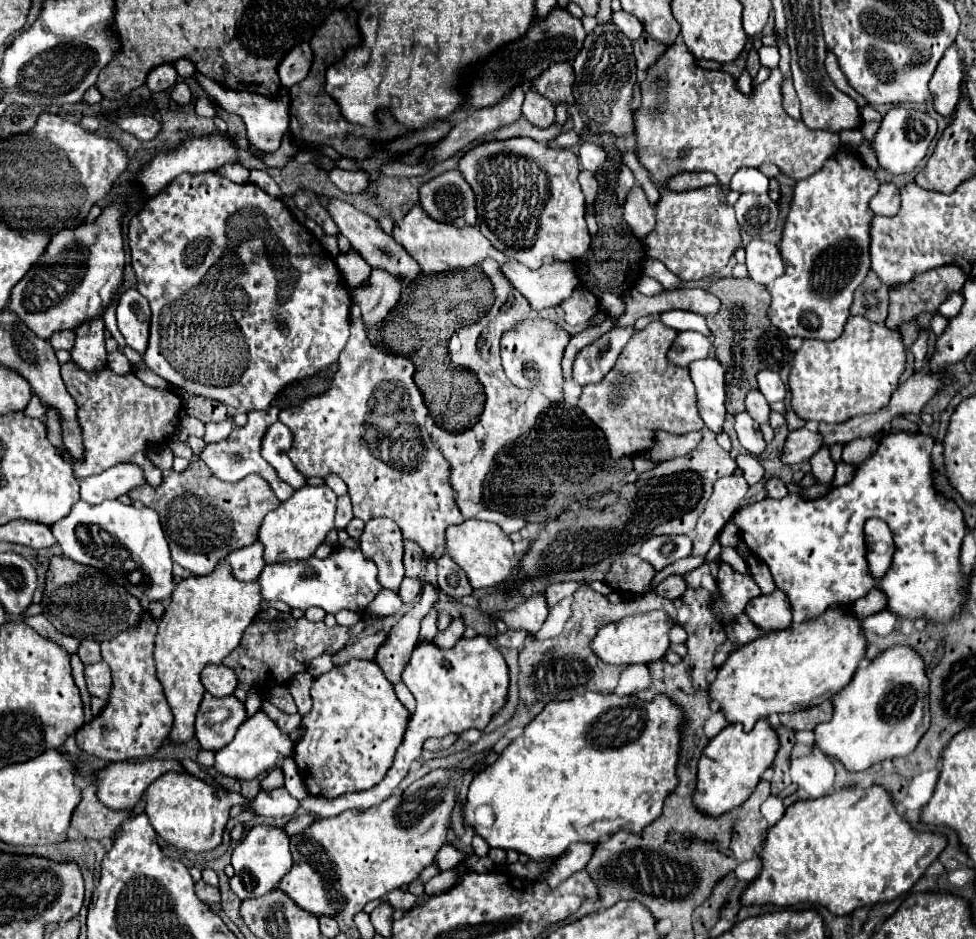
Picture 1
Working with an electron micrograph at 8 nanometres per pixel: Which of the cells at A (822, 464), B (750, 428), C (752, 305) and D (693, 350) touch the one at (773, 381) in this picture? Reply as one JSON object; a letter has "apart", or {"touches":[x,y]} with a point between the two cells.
{"A":"apart","B":"apart","C":{"touches":[757,375]},"D":"apart"}

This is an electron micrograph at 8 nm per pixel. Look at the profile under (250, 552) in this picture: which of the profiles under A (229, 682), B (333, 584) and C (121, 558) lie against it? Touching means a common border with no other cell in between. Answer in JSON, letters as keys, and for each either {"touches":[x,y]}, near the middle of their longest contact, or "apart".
{"A":"apart","B":{"touches":[260,572]},"C":"apart"}

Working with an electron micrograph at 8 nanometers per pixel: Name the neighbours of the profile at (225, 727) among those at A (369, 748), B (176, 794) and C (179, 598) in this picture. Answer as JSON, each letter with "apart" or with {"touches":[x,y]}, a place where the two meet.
{"A":"apart","B":"apart","C":{"touches":[196,714]}}

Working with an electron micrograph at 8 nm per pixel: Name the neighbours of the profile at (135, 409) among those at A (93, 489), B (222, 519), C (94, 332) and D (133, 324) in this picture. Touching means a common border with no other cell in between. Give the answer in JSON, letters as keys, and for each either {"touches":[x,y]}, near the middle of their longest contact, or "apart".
{"A":{"touches":[119,463]},"B":{"touches":[157,485]},"C":{"touches":[86,371]},"D":"apart"}

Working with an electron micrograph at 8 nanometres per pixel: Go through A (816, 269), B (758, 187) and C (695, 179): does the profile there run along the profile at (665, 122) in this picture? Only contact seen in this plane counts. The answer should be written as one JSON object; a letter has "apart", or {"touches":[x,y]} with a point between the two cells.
{"A":{"touches":[822,165]},"B":{"touches":[738,169]},"C":{"touches":[695,171]}}

